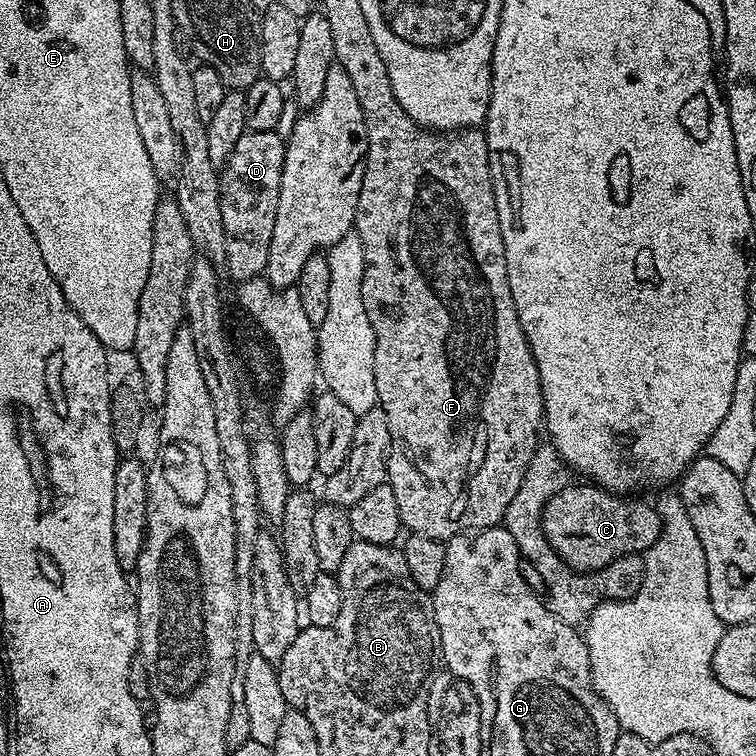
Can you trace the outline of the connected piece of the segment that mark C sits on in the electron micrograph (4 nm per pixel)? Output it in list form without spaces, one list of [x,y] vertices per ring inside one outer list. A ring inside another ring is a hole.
[[[569,482],[562,490],[558,490],[558,494],[554,494],[550,502],[546,502],[542,514],[542,526],[550,546],[554,546],[556,553],[571,568],[578,572],[593,572],[623,556],[646,553],[652,549],[654,542],[658,542],[664,521],[660,519],[659,511],[653,505],[651,508],[644,500],[625,498],[615,492],[608,492],[605,488],[599,488],[591,482],[579,483]]]

